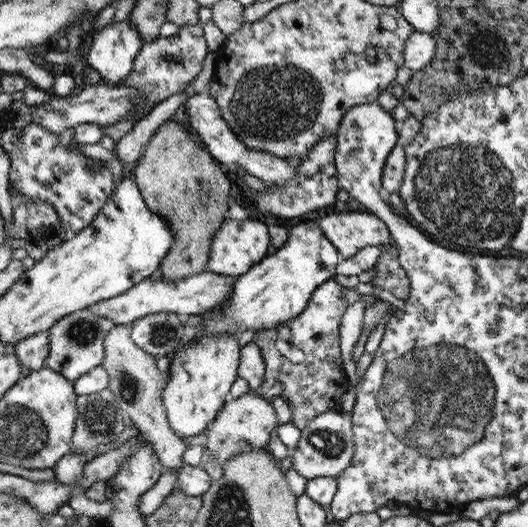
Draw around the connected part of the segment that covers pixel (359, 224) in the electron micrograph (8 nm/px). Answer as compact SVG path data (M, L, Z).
M356 208L347 213L335 212L317 221L328 241L335 245L341 259L350 259L366 246L391 242L389 228L370 211Z

